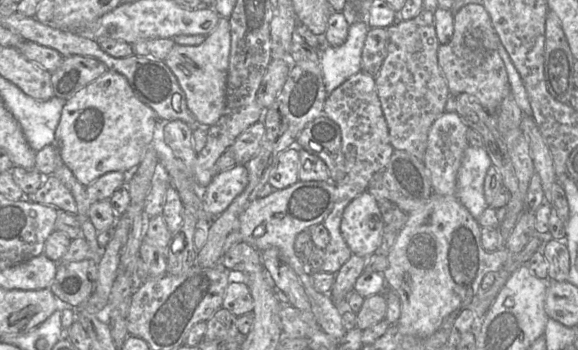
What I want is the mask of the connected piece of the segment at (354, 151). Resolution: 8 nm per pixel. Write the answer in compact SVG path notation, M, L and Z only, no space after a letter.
M360 71L333 90L324 102L323 114L340 127L345 160L345 176L334 183L334 206L322 222L330 235L330 241L324 249L324 261L318 272L335 274L352 255L340 231L344 209L354 198L367 191L371 178L389 162L394 149L377 94L375 77L369 73Z

